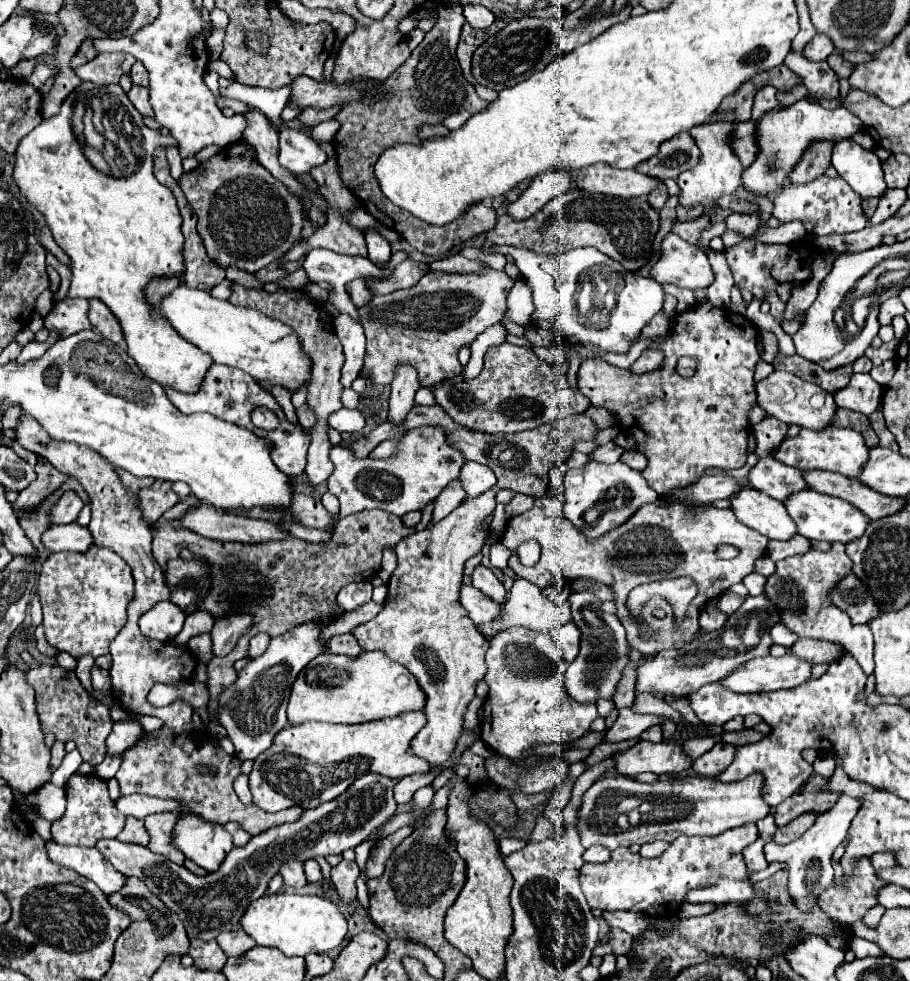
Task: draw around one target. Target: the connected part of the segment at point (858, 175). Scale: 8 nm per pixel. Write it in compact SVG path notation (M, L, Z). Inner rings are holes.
M852 139L833 145L831 164L860 198L880 196L886 190L880 158Z

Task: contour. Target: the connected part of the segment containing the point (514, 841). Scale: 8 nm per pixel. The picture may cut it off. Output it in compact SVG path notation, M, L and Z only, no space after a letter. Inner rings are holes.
M502 838L502 840L500 840L500 852L502 852L502 856L508 856L508 854L512 854L514 850L520 850L524 844L526 844L526 842L522 842L522 840L518 840L518 838Z

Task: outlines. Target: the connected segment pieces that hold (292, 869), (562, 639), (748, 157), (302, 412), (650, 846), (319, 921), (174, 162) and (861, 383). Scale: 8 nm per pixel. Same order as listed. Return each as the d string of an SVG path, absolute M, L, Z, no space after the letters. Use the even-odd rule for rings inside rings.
M288 860L282 868L280 874L284 876L284 884L292 886L292 888L302 888L306 884L306 876L304 876L304 866L302 862L296 860Z
M568 622L568 624L560 626L558 630L552 632L552 636L562 650L562 656L566 660L566 664L572 664L576 654L578 654L578 646L580 646L580 632L574 626L574 622Z
M738 122L728 144L732 146L732 152L736 154L736 158L740 160L740 164L746 168L752 164L752 158L756 156L756 130L754 130L754 122Z
M306 404L304 406L300 406L298 410L296 410L296 414L298 414L298 422L302 424L302 428L312 428L314 424L316 424L316 414L312 414L312 410L308 410L306 408Z
M652 842L642 845L640 854L646 858L655 858L660 856L670 846L667 842Z
M266 894L256 902L250 902L244 918L240 918L240 928L256 940L258 946L272 946L282 950L286 956L306 956L312 952L326 954L336 948L346 932L348 924L342 912L320 896L298 896L298 894Z
M168 146L166 148L166 158L170 162L170 170L172 170L172 176L178 180L180 174L182 174L182 158L178 154L178 148L176 146Z
M854 374L844 390L834 392L834 400L840 408L872 414L880 408L882 386L876 384L868 374Z

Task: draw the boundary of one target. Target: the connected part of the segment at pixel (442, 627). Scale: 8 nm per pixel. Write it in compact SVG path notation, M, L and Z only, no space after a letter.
M494 486L476 498L464 498L464 502L458 508L454 508L444 520L440 520L430 530L414 532L408 538L402 538L394 548L398 554L398 568L388 582L388 598L386 598L384 610L374 620L354 628L354 636L358 638L358 642L364 650L384 650L388 654L388 658L404 664L416 676L420 688L428 696L426 708L424 708L426 716L428 716L428 724L412 740L410 752L424 758L426 762L430 762L432 770L400 778L394 788L394 798L398 804L408 804L412 800L412 794L418 788L432 784L432 780L440 774L442 764L452 758L456 744L458 744L460 736L464 734L466 708L476 696L476 684L486 674L484 654L486 654L490 642L478 632L476 624L468 618L468 612L464 608L460 608L460 586L462 586L462 574L464 574L466 560L470 556L476 556L488 540L488 532L482 528L482 524L496 508L496 492L498 492L498 488Z

